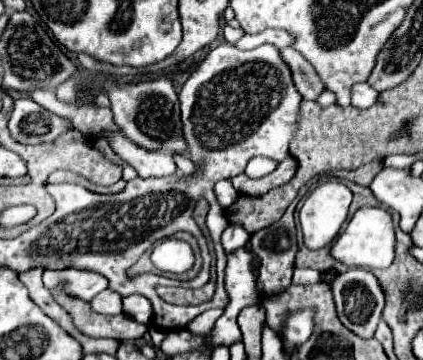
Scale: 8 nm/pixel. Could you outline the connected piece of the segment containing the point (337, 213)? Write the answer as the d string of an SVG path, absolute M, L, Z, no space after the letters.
M327 181L313 189L301 207L301 227L305 243L321 249L339 233L351 205L351 191L341 181Z

